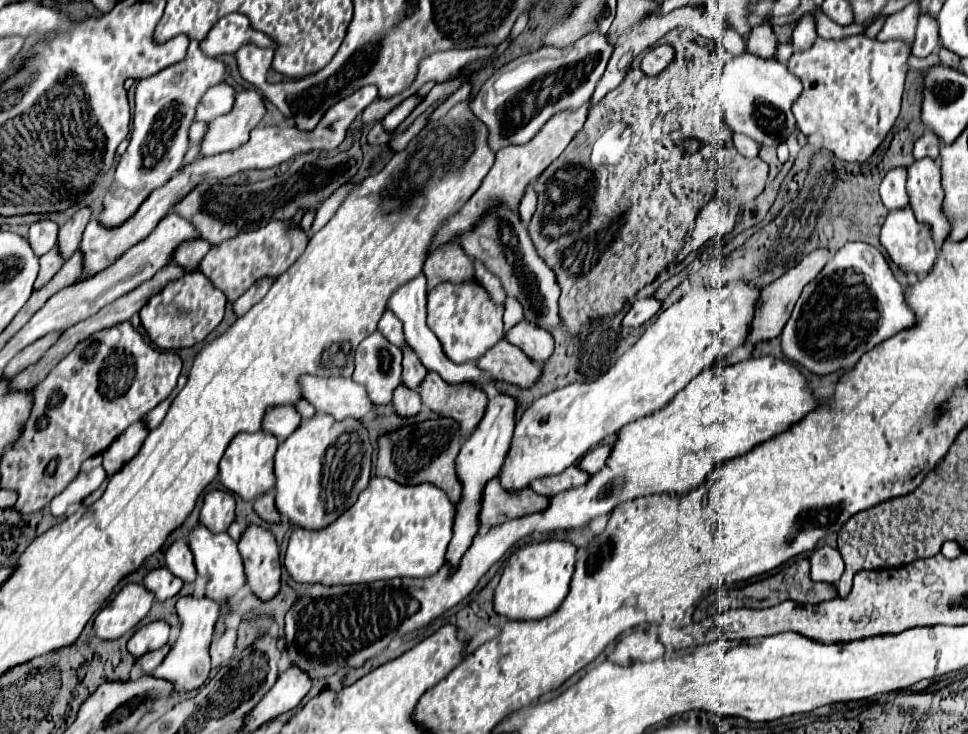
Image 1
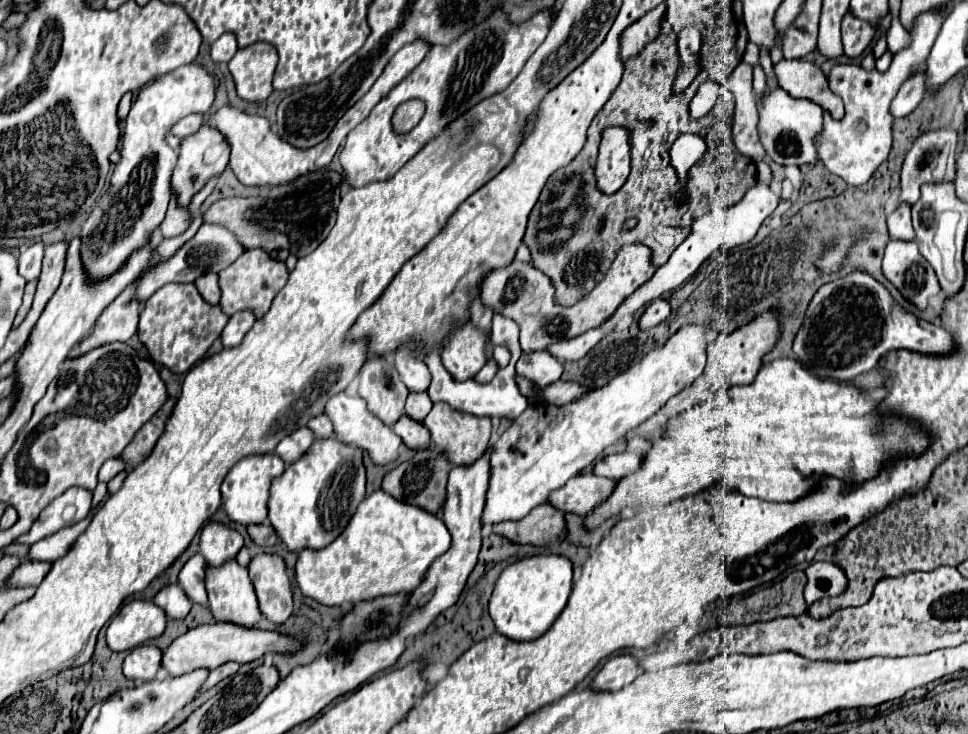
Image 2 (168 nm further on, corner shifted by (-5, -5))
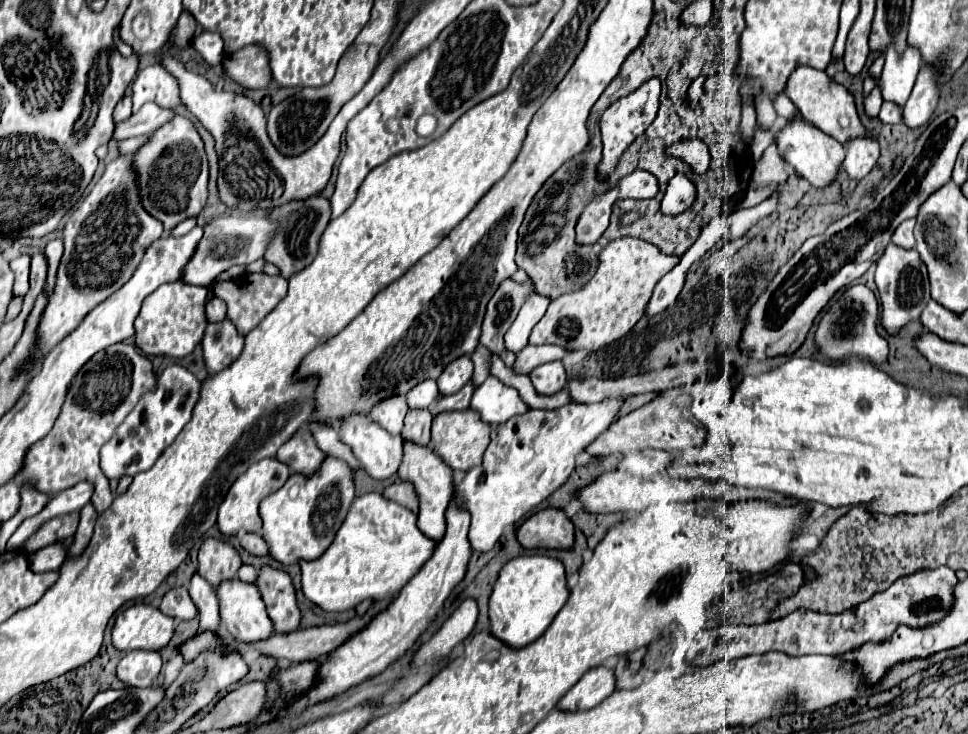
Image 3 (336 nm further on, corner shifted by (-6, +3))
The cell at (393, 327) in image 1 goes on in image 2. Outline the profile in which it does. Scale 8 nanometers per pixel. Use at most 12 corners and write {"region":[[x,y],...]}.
{"region":[[406,345],[394,353],[410,393],[428,389],[430,371]]}

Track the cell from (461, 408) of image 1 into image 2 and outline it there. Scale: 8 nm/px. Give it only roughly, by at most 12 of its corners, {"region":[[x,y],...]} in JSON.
{"region":[[434,403],[424,419],[452,465],[488,449],[490,419]]}

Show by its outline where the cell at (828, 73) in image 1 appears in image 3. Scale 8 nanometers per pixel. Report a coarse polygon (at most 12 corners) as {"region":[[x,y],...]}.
{"region":[[875,137],[845,143],[843,167],[863,179],[879,159]]}

